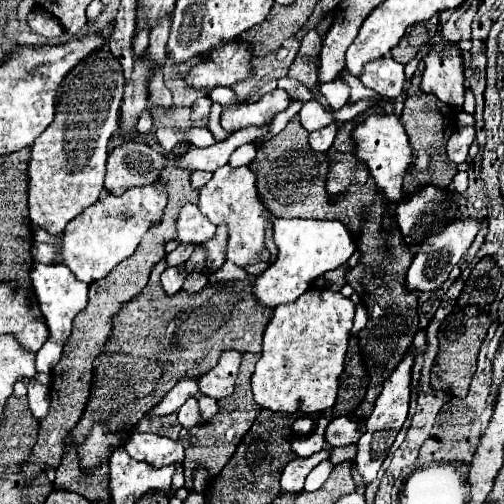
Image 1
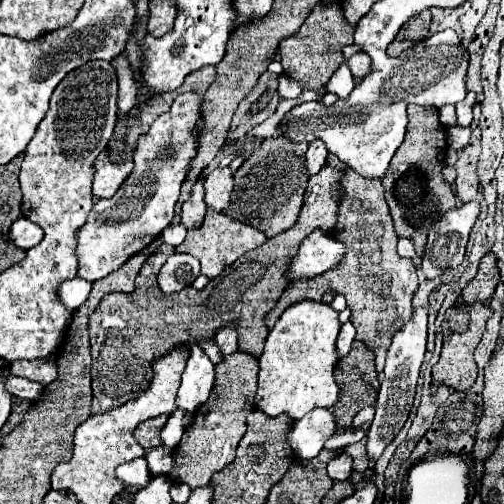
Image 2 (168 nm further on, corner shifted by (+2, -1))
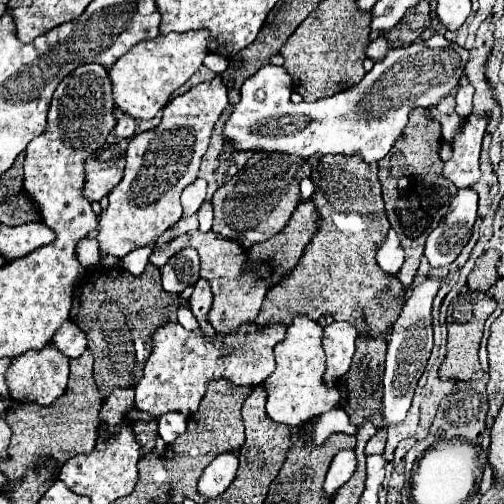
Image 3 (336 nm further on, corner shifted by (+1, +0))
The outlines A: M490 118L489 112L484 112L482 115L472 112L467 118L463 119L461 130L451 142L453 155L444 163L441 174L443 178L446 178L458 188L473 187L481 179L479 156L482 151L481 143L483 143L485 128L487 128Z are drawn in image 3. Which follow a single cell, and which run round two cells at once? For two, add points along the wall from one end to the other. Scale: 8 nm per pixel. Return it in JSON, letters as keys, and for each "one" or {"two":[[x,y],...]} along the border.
{"A":"one"}

